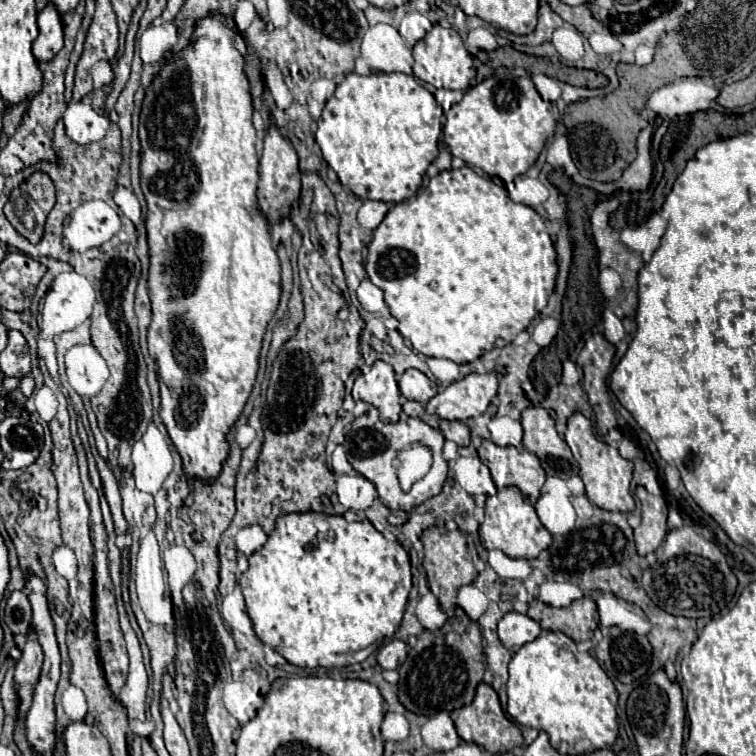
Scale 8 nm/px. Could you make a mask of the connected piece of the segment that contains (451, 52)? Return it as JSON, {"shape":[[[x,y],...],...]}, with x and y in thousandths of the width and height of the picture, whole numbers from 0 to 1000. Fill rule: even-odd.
{"shape":[[[574,33],[563,44],[563,49],[556,52],[548,60],[545,73],[548,78],[545,89],[548,99],[553,104],[569,110],[577,118],[587,115],[587,118],[608,118],[611,120],[611,118],[619,115],[622,104],[627,104],[627,99],[630,99],[630,91],[624,86],[624,73],[616,67],[611,49],[601,38]]]}

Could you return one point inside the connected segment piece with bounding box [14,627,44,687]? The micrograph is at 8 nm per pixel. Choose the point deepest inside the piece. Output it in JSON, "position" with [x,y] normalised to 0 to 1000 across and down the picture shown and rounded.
{"position":[37,884]}

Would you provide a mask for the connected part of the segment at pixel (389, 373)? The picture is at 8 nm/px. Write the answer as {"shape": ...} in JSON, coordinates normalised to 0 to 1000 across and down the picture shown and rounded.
{"shape":[[[497,478],[489,491],[476,496],[466,515],[468,528],[479,528],[503,544],[508,560],[524,560],[529,552],[529,517],[521,499],[519,483],[511,478]]]}

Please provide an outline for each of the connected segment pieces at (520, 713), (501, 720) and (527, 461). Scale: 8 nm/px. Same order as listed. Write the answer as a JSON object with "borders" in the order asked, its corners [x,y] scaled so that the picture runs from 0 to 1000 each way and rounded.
{"borders":[[[[718,833],[714,843],[690,853],[672,877],[672,946],[693,959],[706,962],[712,967],[722,967],[730,988],[746,999],[767,999],[796,991],[810,985],[817,972],[817,954],[815,954],[815,927],[817,917],[796,888],[791,874],[780,864],[767,864],[762,851],[741,835]]],[[[643,903],[632,906],[630,922],[627,922],[627,927],[622,933],[598,940],[598,954],[601,954],[603,964],[606,964],[606,972],[614,980],[630,983],[630,985],[640,988],[648,996],[672,996],[680,988],[690,988],[693,985],[693,975],[690,975],[688,964],[675,951],[669,951],[664,935],[661,935],[661,925],[659,925],[656,914]]],[[[640,581],[632,591],[632,604],[648,620],[651,636],[659,647],[680,642],[701,665],[709,665],[722,626],[706,599],[693,591],[661,591]]]]}

